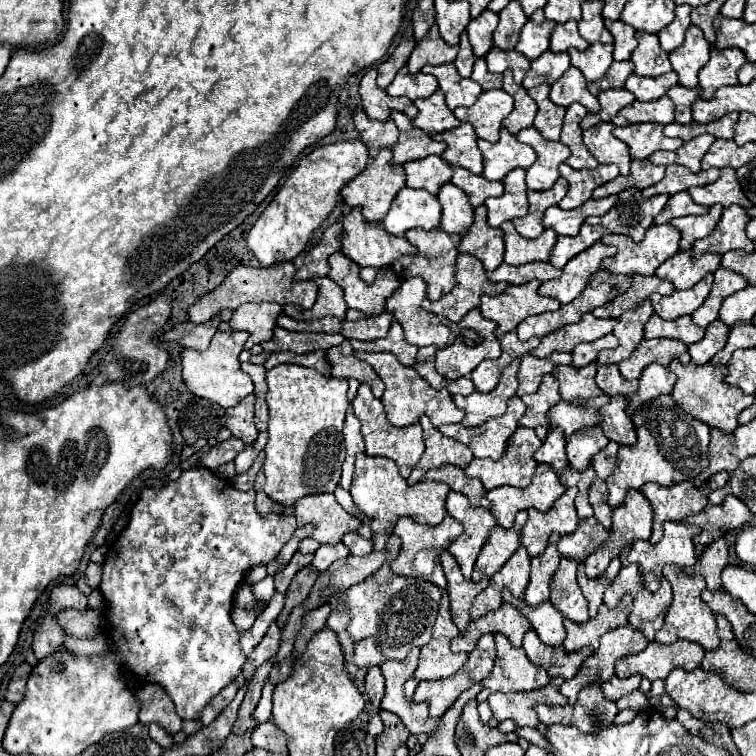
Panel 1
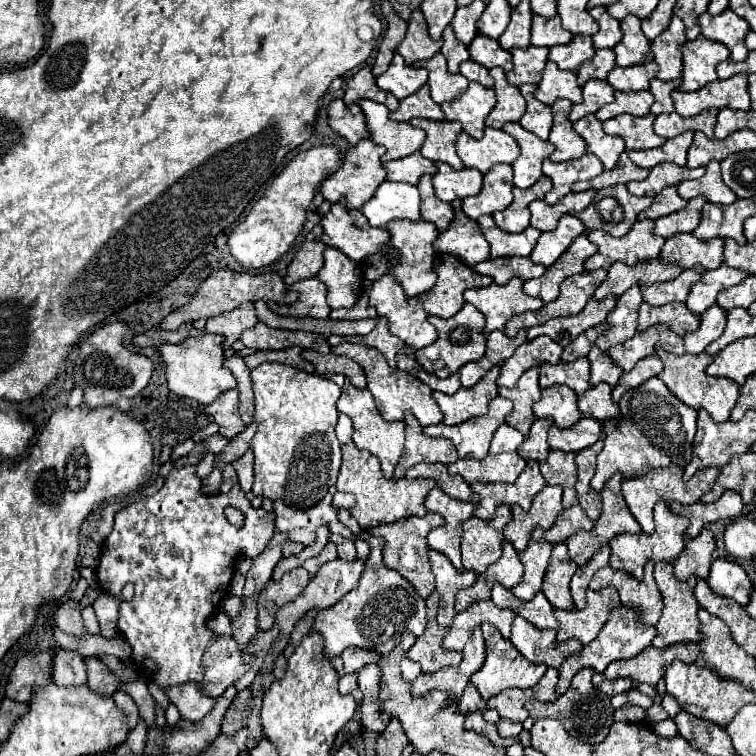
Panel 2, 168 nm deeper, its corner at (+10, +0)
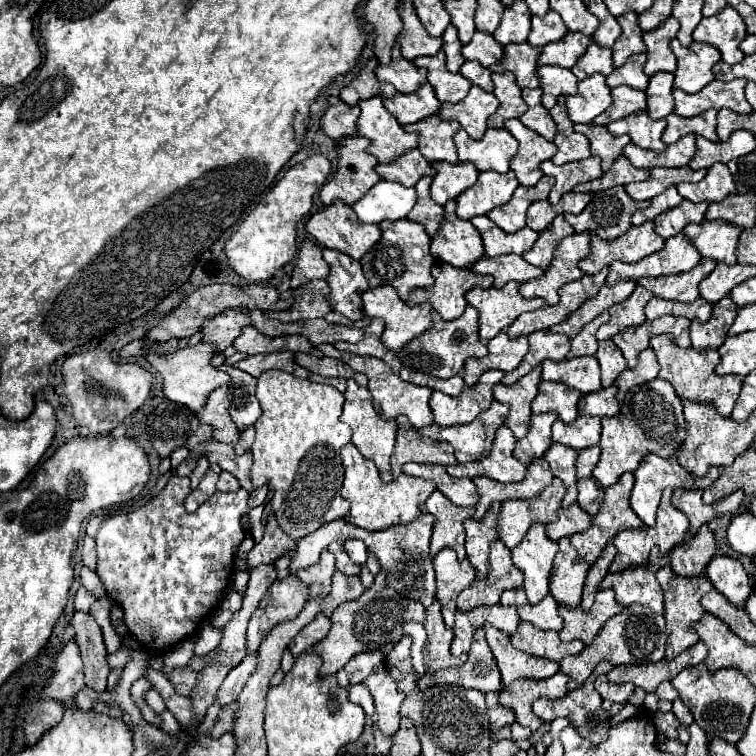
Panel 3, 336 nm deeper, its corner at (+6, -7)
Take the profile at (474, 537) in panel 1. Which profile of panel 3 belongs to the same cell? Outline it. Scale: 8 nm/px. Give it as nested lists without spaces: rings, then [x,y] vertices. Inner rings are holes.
[[[434,491],[420,509],[422,513],[430,513],[436,517],[432,543],[430,543],[430,555],[434,557],[444,547],[450,547],[456,551],[458,561],[462,561],[466,557],[462,523],[464,519],[474,515],[474,507],[458,507],[450,499],[446,499],[440,491]]]

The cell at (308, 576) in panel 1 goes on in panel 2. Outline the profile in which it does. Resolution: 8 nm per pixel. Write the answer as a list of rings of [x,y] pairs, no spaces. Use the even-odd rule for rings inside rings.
[[[294,568],[282,576],[282,580],[270,580],[258,596],[258,628],[270,630],[276,610],[292,602],[306,588],[310,576],[304,568]]]

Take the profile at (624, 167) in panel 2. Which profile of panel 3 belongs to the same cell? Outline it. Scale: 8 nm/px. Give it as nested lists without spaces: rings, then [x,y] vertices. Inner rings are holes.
[[[624,155],[616,159],[616,163],[612,165],[612,169],[608,173],[604,173],[600,179],[594,179],[590,183],[580,183],[574,191],[576,193],[598,193],[598,191],[606,191],[610,187],[616,185],[628,185],[632,181],[646,181],[650,177],[650,171],[646,169],[636,169]]]

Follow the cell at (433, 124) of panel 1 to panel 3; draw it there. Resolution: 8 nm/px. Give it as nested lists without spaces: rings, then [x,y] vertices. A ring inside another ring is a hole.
[[[430,83],[422,85],[418,91],[410,93],[410,95],[396,93],[394,99],[384,99],[384,107],[398,119],[400,125],[418,123],[426,117],[438,115],[438,111],[440,111],[440,103],[438,103]]]

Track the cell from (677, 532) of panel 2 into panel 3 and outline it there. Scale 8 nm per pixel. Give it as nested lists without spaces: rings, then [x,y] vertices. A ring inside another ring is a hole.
[[[666,489],[662,493],[662,501],[658,505],[656,513],[656,525],[654,525],[654,539],[658,539],[658,549],[662,555],[670,555],[670,551],[684,543],[688,535],[688,519],[680,511],[676,511],[670,503],[672,489]]]

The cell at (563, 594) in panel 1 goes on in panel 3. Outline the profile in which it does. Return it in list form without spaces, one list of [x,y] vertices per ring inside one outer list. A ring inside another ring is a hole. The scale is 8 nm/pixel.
[[[568,537],[560,539],[558,545],[560,549],[554,557],[554,567],[550,575],[550,595],[556,599],[558,605],[576,609],[580,605],[582,583],[588,573],[588,565],[578,557]]]

